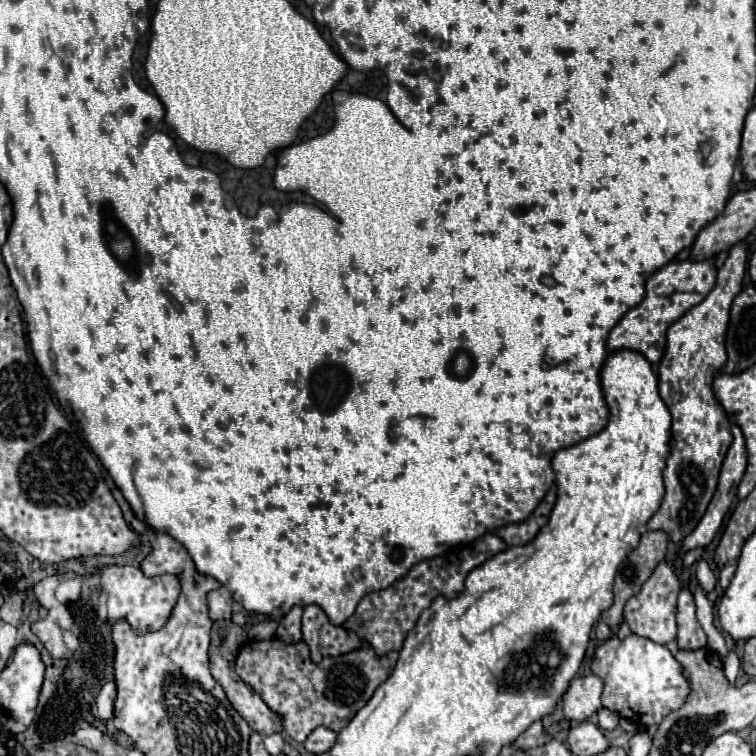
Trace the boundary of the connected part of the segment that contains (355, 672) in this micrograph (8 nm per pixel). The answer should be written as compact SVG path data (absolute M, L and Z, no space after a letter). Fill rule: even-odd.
M270 639L270 641L250 641L244 647L240 647L238 657L236 657L236 673L238 677L248 683L262 699L264 703L282 717L284 721L284 729L286 733L298 741L304 743L306 737L316 729L316 727L326 727L332 731L340 731L348 725L348 721L370 701L370 697L374 695L374 691L378 689L380 683L384 683L388 679L388 675L392 673L394 665L398 659L398 651L390 651L384 657L376 657L374 649L364 643L364 647L350 651L346 655L338 655L338 657L324 657L320 663L314 663L310 659L310 649L304 641L296 643L296 645L288 645L280 639Z

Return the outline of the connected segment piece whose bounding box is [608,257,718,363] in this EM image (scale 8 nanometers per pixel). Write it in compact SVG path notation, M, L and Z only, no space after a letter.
M716 257L706 261L672 261L658 269L646 281L646 297L640 305L632 307L618 325L610 331L608 349L632 349L642 353L650 363L658 363L666 349L666 331L672 321L680 319L690 307L704 301L708 291L716 285Z

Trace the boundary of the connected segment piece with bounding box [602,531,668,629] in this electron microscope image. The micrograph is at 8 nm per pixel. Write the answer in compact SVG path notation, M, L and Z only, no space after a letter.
M646 531L640 539L640 545L628 555L620 565L614 583L614 603L602 613L602 621L608 627L618 627L622 623L622 609L626 601L640 591L642 583L652 575L656 565L666 559L668 535L664 531Z

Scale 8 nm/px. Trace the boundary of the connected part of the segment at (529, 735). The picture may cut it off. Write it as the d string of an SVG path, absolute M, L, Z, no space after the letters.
M536 721L512 745L520 747L520 749L532 749L532 747L538 745L538 737L540 735L542 735L542 721Z

